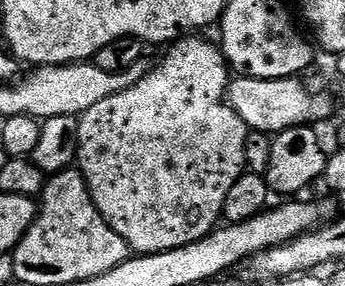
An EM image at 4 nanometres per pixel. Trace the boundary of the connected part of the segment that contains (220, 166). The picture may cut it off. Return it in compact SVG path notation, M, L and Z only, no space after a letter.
M186 35L179 41L172 42L164 50L165 58L158 65L154 64L149 74L135 87L127 87L127 91L119 91L119 95L111 95L111 99L103 99L103 103L95 103L91 111L81 114L79 118L79 147L77 148L77 161L85 182L89 184L89 193L98 211L103 215L105 222L113 228L129 244L134 254L162 253L171 251L175 247L187 247L187 243L195 243L203 239L208 233L218 228L222 220L227 194L231 191L235 179L239 179L246 172L245 148L249 138L250 129L239 119L237 112L229 105L227 94L231 80L229 62L225 54L216 44L204 41L201 35Z

